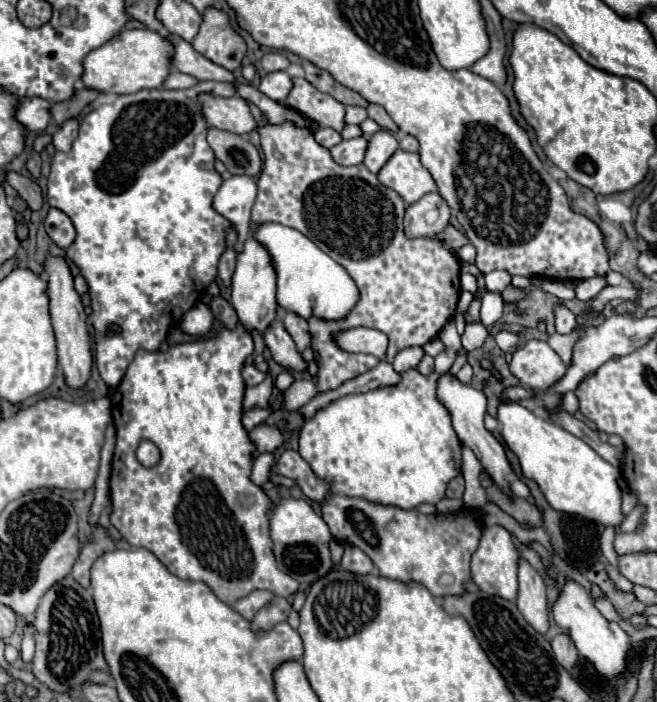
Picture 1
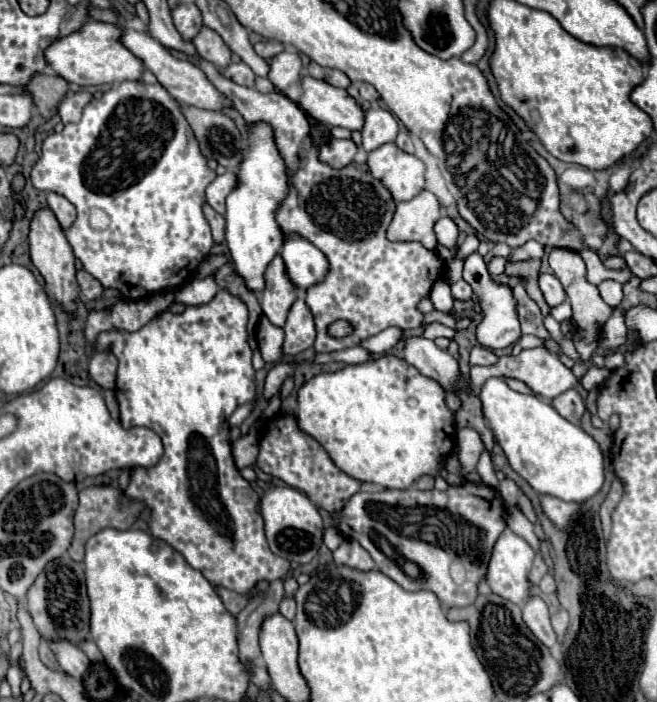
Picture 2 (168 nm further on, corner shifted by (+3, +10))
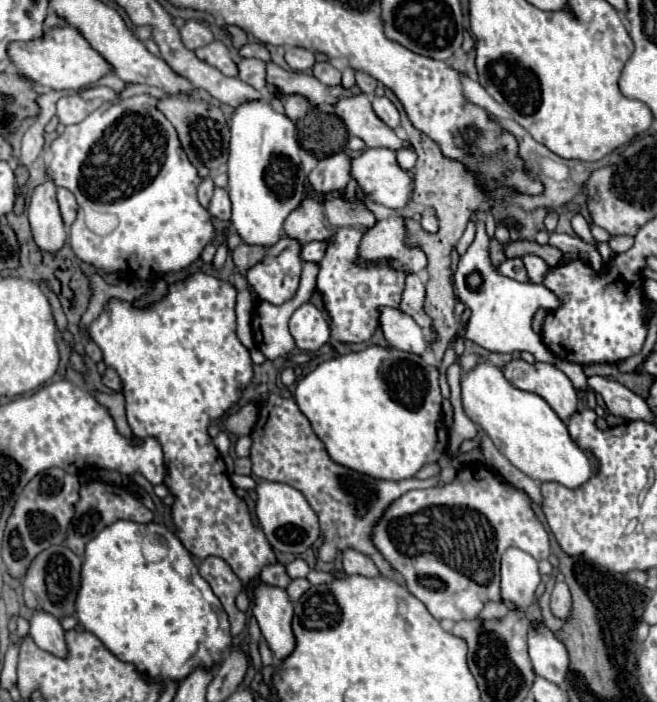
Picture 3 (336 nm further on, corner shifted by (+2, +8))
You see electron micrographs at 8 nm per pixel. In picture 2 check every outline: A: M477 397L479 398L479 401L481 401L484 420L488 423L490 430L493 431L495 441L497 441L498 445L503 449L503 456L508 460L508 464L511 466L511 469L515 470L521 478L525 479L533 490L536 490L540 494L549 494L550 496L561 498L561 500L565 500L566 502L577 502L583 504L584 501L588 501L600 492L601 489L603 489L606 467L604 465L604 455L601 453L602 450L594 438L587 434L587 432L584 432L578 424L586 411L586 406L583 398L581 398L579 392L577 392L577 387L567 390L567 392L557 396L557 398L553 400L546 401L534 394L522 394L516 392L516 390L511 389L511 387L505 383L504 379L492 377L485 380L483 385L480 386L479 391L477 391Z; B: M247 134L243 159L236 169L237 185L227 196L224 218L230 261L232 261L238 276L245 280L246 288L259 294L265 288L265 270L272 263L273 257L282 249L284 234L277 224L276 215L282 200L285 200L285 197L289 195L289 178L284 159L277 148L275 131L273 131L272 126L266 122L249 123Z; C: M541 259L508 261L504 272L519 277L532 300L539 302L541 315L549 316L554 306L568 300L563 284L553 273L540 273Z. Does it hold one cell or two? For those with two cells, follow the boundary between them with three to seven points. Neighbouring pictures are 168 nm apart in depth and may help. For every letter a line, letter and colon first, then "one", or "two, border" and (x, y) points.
A: two, border (550, 401), (564, 417), (571, 422), (577, 423)
B: one
C: two, border (539, 272), (537, 274), (537, 285), (545, 302), (551, 308)

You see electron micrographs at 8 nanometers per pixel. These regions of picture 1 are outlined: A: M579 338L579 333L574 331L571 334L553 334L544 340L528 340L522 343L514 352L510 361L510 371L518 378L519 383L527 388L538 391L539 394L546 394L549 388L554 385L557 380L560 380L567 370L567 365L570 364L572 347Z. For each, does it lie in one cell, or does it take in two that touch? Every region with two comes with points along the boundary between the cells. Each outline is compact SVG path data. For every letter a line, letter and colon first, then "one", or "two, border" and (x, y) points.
A: two, border (547, 341), (547, 344), (553, 351), (567, 364)

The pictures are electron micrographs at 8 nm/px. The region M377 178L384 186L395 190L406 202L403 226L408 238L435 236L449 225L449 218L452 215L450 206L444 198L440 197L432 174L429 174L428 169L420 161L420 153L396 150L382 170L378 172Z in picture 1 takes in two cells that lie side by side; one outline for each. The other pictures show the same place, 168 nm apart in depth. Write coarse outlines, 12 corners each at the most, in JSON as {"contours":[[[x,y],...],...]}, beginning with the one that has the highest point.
{"contours":[[[398,149],[378,180],[406,205],[436,192],[420,153]],[[438,191],[405,210],[408,238],[431,237],[449,225]]]}

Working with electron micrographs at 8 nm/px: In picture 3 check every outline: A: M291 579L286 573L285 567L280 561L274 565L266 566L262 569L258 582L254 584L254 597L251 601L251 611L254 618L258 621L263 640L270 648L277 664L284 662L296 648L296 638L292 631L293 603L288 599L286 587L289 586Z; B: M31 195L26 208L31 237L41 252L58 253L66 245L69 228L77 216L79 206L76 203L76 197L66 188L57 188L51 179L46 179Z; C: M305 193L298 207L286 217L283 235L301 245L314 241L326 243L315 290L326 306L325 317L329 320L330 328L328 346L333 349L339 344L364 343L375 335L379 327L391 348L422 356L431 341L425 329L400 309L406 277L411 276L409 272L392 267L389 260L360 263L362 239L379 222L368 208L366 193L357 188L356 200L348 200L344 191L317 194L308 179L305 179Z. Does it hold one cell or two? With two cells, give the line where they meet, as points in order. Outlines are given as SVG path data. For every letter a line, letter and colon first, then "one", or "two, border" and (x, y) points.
A: two, border (258, 582), (272, 586), (285, 589)
B: two, border (57, 188), (56, 200), (58, 209), (67, 232)
C: two, border (399, 309), (384, 306), (379, 313), (379, 326)

